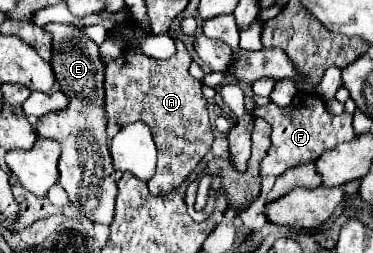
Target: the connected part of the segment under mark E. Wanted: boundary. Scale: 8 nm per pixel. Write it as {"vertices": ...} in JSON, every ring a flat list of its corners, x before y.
{"vertices":[[49,23,45,25,45,29,53,33,55,41,51,65,55,69,61,91,65,91,71,97,71,103,63,111,55,111,41,117,37,133,39,137,49,137,59,141,63,151,73,151,73,153,61,153,59,157,59,185,67,191,71,203,91,221,111,225,115,217,117,183,115,183,115,169,111,167,109,159,107,133,105,133,107,129,107,117,103,109,105,69,103,63,99,61,99,45,89,41,71,25]]}

